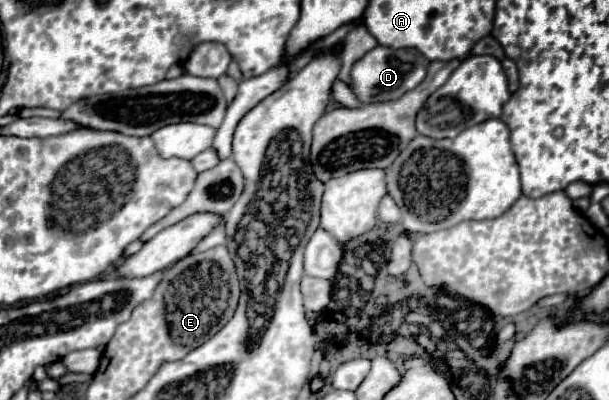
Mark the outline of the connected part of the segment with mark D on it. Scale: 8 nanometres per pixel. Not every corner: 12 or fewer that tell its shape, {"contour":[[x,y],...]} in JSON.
{"contour":[[376,46],[352,68],[362,104],[400,98],[428,68],[418,50]]}

